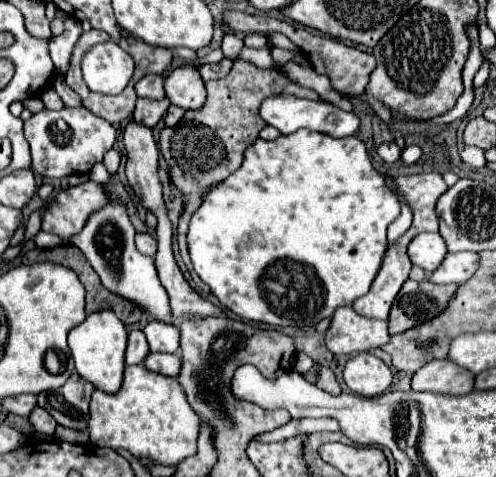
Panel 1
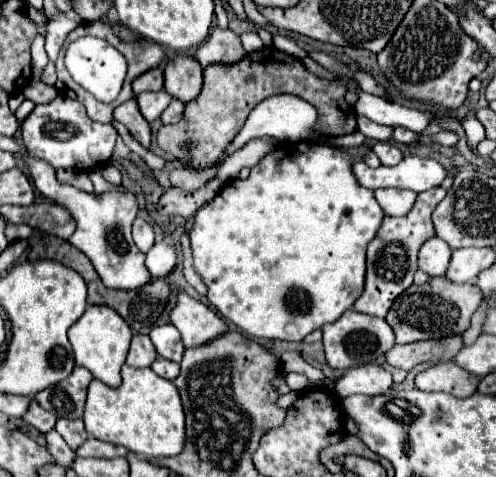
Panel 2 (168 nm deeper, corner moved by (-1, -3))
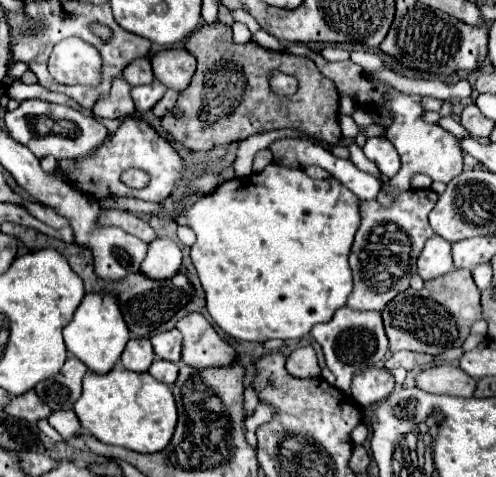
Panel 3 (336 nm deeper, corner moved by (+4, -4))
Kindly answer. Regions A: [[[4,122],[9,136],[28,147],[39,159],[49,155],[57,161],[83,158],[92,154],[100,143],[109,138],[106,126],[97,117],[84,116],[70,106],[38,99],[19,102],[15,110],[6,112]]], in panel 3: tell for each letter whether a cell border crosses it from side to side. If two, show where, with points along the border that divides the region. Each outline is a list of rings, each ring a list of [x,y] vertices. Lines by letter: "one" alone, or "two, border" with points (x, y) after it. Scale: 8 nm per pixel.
A: one

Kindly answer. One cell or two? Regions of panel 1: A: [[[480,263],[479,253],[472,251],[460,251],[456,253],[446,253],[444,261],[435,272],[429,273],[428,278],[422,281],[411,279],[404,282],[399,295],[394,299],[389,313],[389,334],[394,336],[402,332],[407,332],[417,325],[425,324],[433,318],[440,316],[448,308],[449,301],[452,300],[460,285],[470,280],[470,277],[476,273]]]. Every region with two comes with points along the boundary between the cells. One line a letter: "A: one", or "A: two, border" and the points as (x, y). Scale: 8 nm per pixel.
A: two, border (427, 278), (440, 284), (457, 283), (459, 285)

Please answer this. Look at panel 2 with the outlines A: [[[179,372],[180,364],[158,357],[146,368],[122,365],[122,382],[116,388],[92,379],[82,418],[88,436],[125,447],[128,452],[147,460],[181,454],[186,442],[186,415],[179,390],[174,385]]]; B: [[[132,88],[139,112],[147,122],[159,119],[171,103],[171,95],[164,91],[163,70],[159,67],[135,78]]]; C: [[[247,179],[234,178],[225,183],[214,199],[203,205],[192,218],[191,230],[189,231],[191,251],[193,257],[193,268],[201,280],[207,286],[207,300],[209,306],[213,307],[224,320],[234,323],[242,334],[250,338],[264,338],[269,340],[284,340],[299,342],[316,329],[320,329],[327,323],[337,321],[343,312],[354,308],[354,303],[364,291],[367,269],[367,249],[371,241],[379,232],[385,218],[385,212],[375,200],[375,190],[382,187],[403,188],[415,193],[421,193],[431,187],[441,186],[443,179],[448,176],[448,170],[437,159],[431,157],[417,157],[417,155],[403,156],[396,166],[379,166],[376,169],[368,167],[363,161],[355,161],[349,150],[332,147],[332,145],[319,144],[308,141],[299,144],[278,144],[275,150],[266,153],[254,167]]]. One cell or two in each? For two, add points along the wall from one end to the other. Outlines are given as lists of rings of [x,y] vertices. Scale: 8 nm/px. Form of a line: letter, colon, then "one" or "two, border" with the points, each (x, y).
A: two, border (149, 367), (157, 374), (173, 382)
B: two, border (163, 90), (144, 91), (136, 96)
C: two, border (355, 161), (352, 172), (356, 176), (356, 180), (362, 186), (366, 186), (374, 191)

